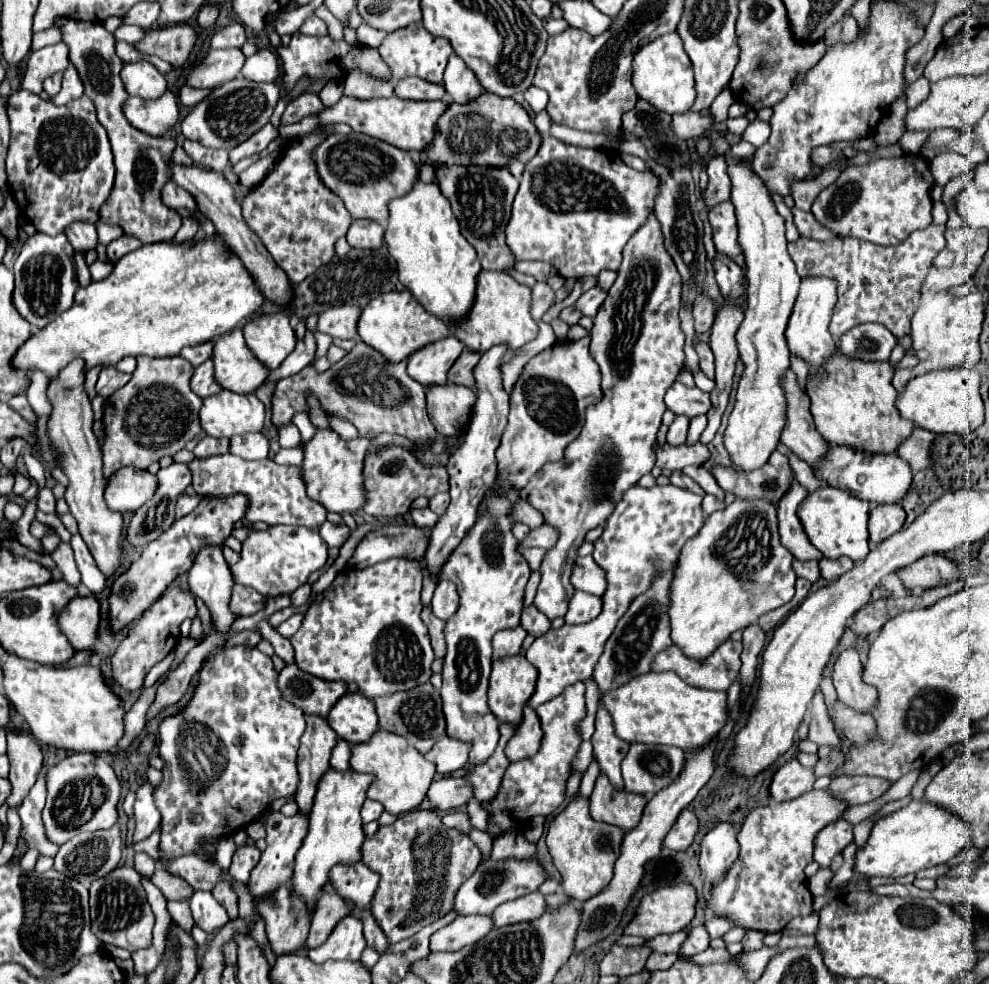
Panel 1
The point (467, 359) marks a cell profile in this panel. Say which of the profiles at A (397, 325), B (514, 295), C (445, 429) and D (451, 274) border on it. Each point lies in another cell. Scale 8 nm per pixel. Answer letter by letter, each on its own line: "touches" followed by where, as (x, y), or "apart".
A: apart
B: touches (473, 350)
C: touches (461, 384)
D: apart

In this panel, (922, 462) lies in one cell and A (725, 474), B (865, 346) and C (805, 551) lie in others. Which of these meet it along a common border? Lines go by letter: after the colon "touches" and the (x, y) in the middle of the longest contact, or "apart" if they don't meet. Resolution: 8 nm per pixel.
A: apart
B: apart
C: apart

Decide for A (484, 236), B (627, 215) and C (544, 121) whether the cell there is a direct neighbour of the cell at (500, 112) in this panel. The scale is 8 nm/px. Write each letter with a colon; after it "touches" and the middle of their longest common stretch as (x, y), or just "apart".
A: touches (470, 164)
B: touches (536, 152)
C: touches (536, 126)

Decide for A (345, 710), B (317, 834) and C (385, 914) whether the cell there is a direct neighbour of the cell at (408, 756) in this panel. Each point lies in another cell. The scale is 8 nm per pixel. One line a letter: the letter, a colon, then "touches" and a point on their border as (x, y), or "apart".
A: touches (368, 740)
B: touches (366, 773)
C: touches (407, 812)

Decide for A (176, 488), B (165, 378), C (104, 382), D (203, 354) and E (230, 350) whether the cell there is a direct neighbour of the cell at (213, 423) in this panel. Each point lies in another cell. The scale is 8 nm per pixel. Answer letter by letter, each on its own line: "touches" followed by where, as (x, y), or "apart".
A: apart
B: touches (199, 417)
C: apart
D: apart
E: touches (237, 393)

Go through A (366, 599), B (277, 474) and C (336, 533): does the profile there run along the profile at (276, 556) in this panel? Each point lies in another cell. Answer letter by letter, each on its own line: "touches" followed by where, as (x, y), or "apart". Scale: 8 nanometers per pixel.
A: apart
B: touches (294, 526)
C: touches (326, 545)

